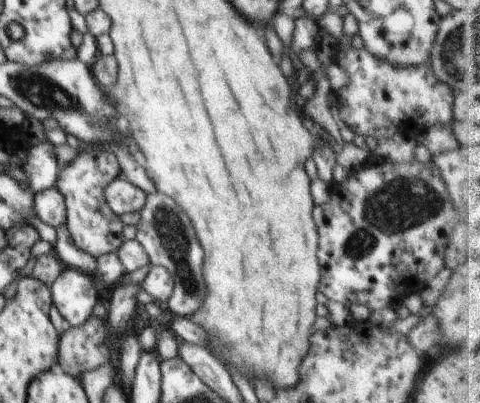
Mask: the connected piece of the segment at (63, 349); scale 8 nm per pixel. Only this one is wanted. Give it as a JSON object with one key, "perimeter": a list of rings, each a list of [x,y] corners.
{"perimeter":[[[92,315],[83,326],[73,327],[59,337],[57,367],[81,383],[84,371],[98,369],[100,365],[110,362],[112,350],[107,347],[106,341],[104,321]]]}

